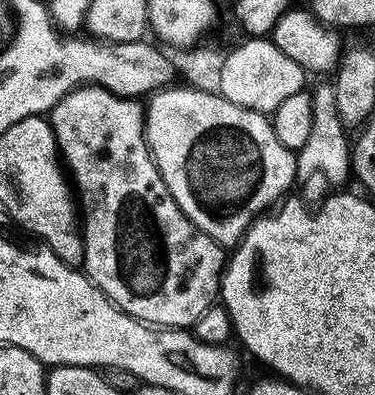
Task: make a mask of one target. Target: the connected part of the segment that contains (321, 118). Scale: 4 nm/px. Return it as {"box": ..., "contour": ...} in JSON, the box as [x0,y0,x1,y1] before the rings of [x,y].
{"box":[296,83,353,202],"contour":[[[332,83],[319,85],[311,92],[313,98],[313,128],[311,128],[311,136],[307,140],[304,148],[298,151],[296,157],[296,181],[300,184],[304,197],[311,202],[317,202],[326,199],[334,190],[344,189],[348,180],[352,179],[353,171],[351,169],[351,140],[348,140],[347,133],[349,133],[346,122],[341,120],[340,108],[337,106],[336,90]]]}

